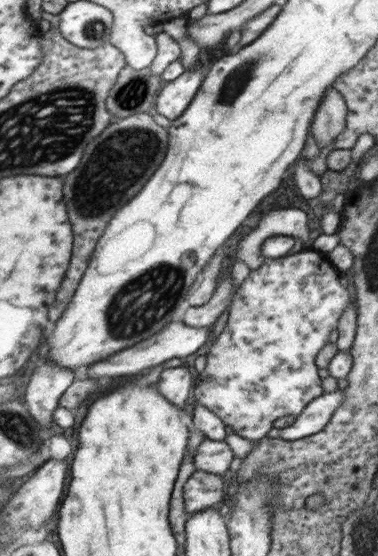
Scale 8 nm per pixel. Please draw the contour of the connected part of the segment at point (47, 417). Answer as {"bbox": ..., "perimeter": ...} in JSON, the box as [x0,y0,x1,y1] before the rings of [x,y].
{"bbox":[24,359,74,432],"perimeter":[[[51,359],[46,360],[32,373],[25,389],[24,405],[44,432],[50,429],[54,421],[53,412],[59,407],[63,392],[74,379],[72,369],[61,367]]]}

